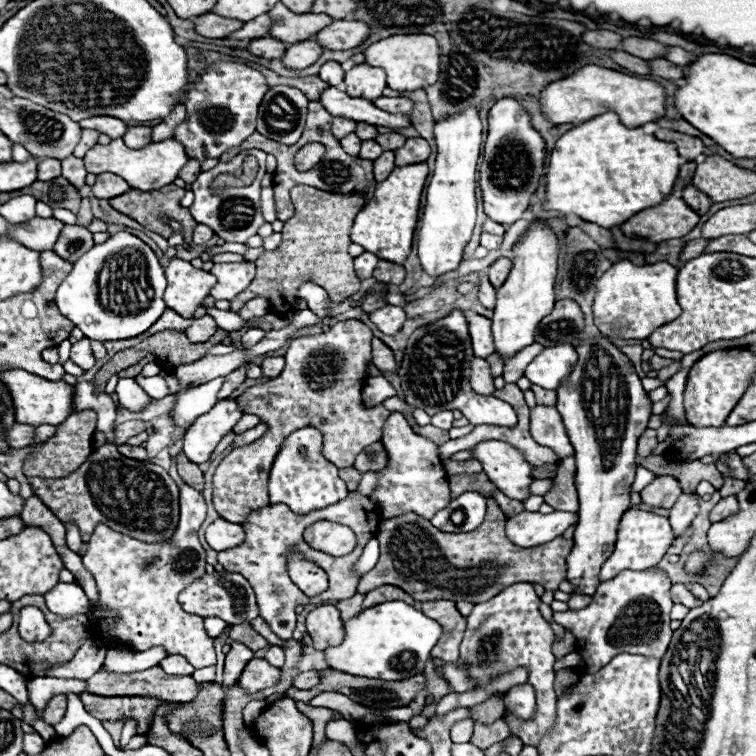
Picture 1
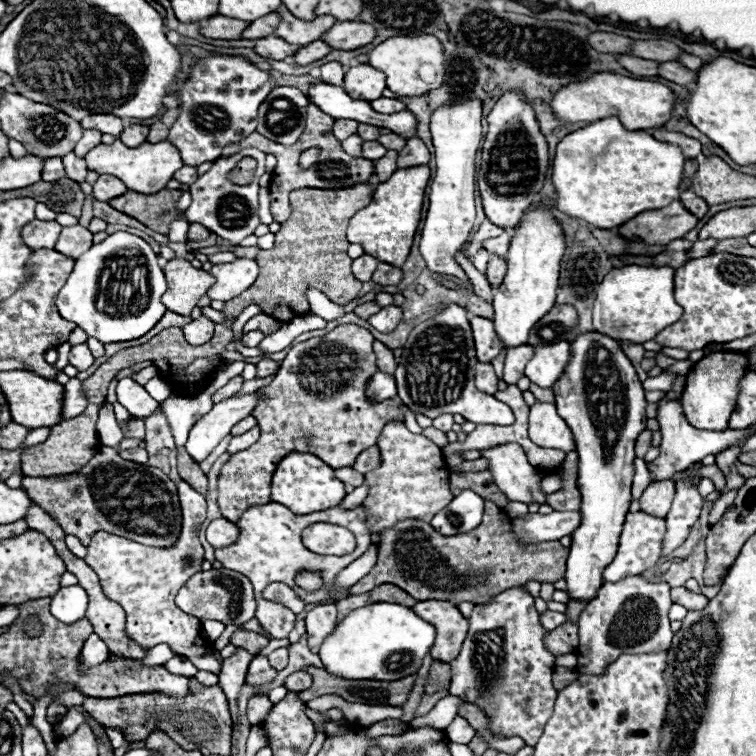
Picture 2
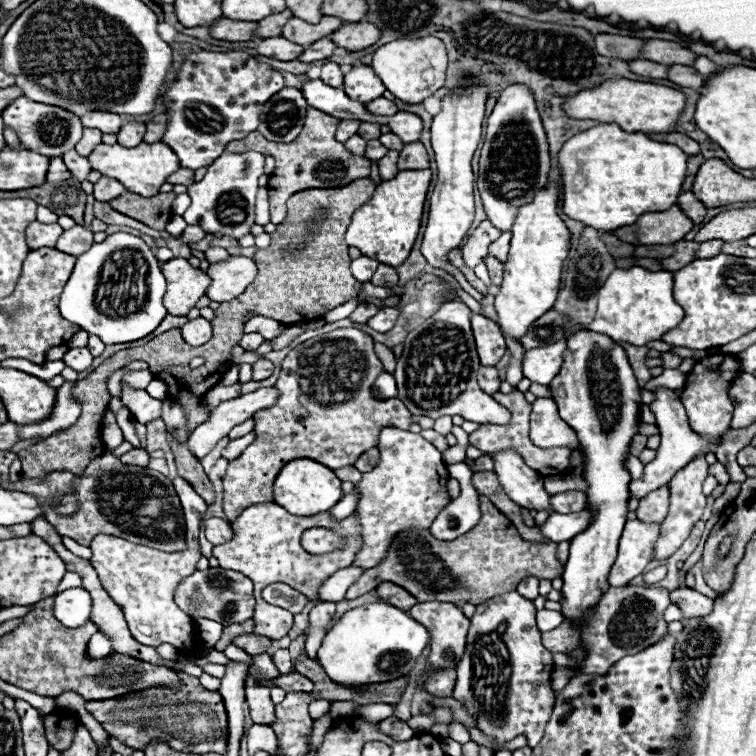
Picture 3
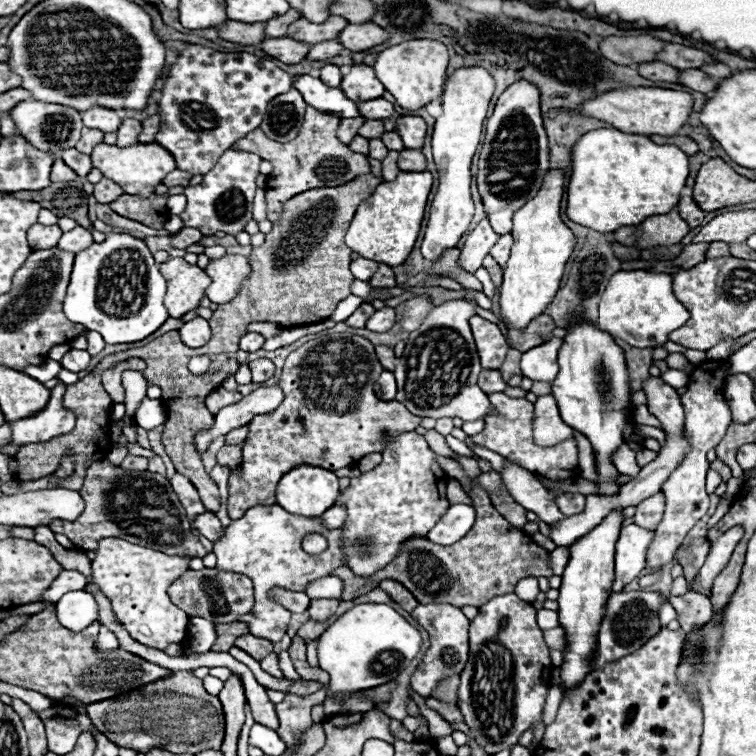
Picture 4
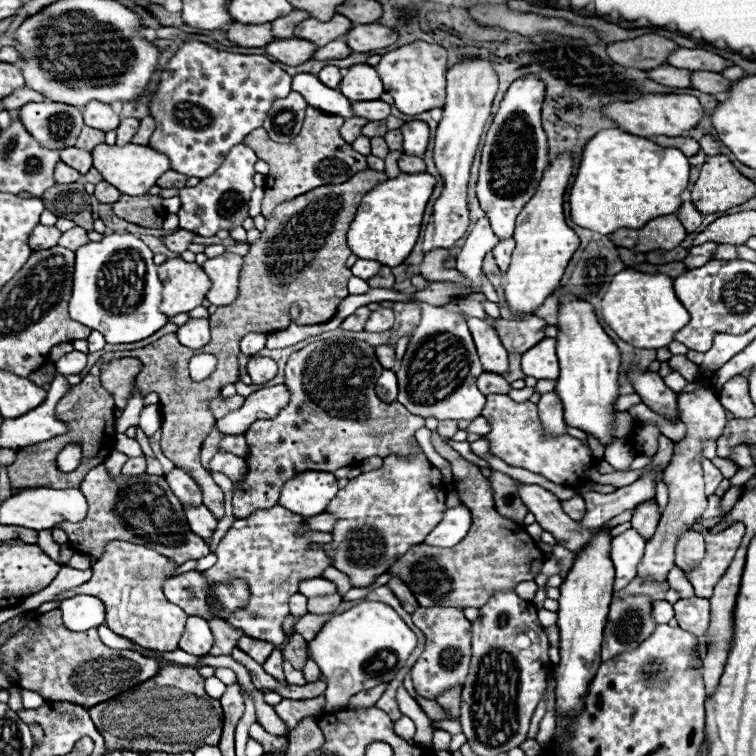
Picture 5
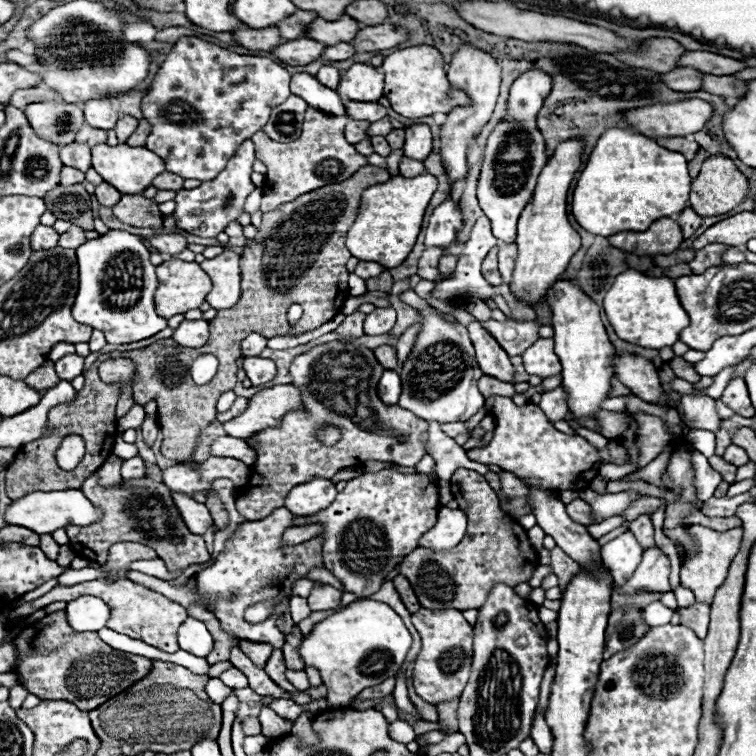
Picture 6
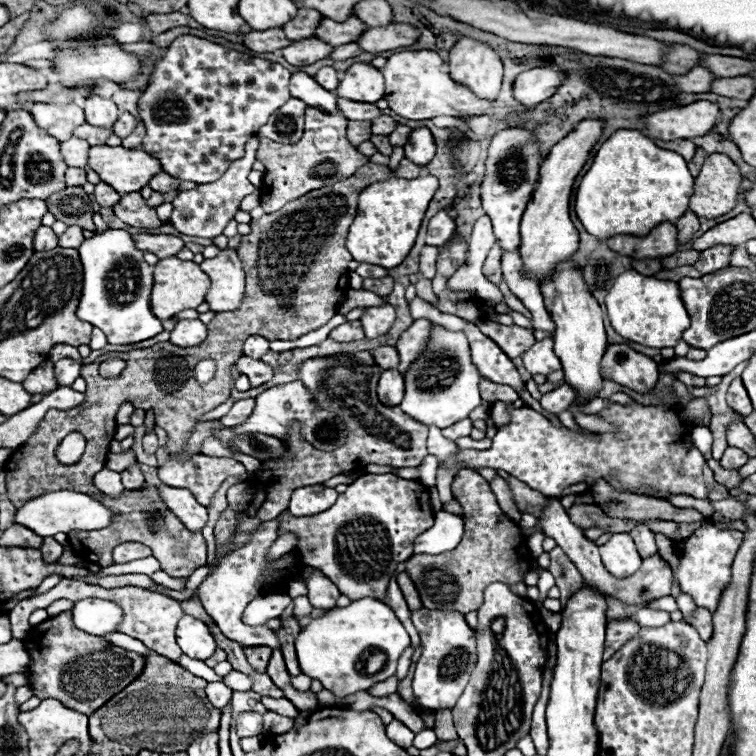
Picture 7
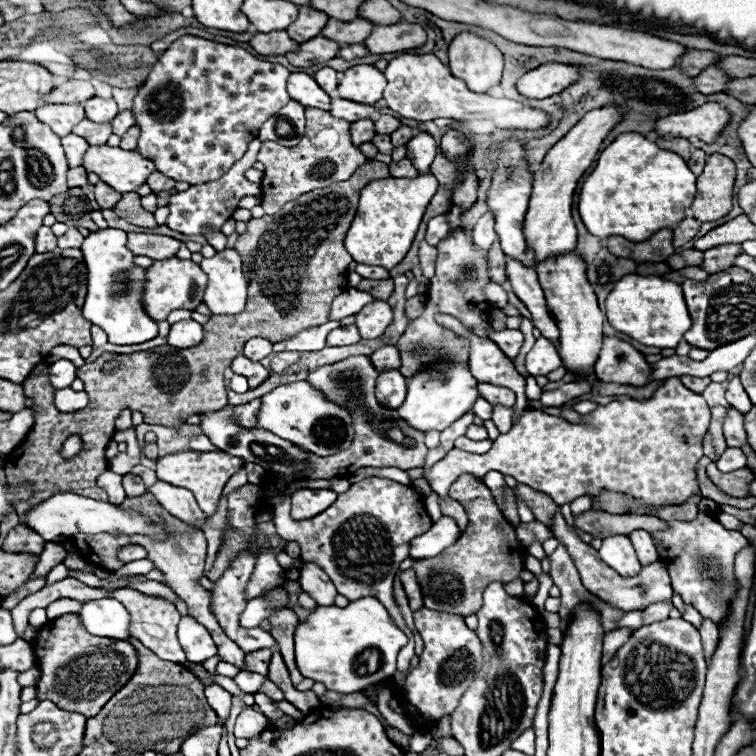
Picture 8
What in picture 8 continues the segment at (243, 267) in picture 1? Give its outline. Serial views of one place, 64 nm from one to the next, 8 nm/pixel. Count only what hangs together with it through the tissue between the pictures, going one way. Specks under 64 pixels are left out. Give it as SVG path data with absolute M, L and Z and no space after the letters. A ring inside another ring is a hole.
M234 248L216 252L212 258L204 258L200 268L208 274L204 304L210 312L218 316L240 314L246 304L246 278L238 252Z

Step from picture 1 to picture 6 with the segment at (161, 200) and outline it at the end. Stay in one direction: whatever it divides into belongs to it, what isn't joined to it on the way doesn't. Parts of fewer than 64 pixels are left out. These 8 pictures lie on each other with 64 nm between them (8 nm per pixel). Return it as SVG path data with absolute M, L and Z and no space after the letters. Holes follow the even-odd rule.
M122 196L120 202L112 208L114 216L136 228L162 228L162 214L158 204L144 196Z

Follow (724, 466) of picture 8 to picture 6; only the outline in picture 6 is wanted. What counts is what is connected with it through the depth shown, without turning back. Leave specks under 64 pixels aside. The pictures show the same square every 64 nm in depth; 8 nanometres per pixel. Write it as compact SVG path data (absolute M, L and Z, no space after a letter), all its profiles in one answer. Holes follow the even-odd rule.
M728 446L722 458L728 460L728 464L736 464L736 466L744 466L748 462L748 454L738 446Z

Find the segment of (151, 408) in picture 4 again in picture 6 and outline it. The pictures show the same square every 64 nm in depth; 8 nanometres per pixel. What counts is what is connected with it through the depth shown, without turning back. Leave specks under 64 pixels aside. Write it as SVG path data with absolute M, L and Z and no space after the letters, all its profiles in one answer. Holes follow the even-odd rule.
M146 416L146 420L144 420L144 424L142 424L142 438L144 438L144 442L146 442L146 446L154 446L154 440L156 440L156 436L158 436L158 422L156 422L156 418L152 418L152 416Z

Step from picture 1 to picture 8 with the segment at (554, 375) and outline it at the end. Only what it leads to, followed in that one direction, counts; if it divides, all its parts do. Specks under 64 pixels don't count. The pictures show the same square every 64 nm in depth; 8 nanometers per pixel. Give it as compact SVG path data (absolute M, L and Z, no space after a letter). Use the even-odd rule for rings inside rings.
M538 338L534 348L526 356L526 368L530 376L546 376L548 372L562 366L562 360L554 348L554 344L546 338Z

